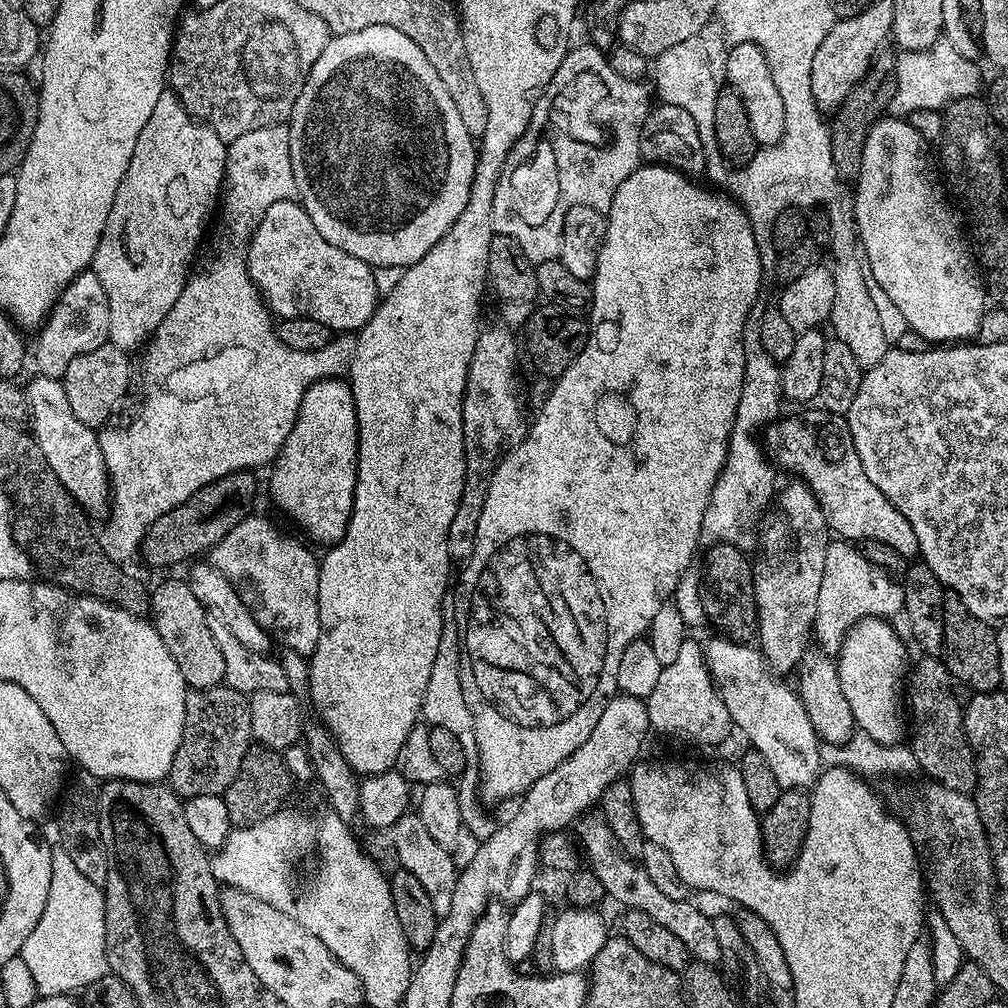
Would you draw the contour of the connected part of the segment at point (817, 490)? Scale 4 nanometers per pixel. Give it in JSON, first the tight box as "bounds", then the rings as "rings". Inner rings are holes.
{"bounds":[762,406,920,558],"rings":[[[819,406],[812,407],[800,410],[797,416],[785,415],[763,429],[762,444],[767,455],[780,468],[782,466],[792,472],[788,474],[795,474],[807,484],[822,506],[829,529],[837,537],[848,542],[886,542],[886,546],[894,546],[894,550],[905,558],[915,557],[920,547],[918,537],[914,535],[914,526],[910,526],[902,510],[898,510],[894,502],[890,502],[890,498],[886,498],[886,494],[882,494],[882,490],[866,478],[862,458],[858,458],[854,450],[847,419],[843,415],[826,412]]]}

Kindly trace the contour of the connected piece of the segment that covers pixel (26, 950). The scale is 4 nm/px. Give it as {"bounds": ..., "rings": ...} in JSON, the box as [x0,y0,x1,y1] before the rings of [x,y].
{"bounds":[19,847,109,996],"rings":[[[63,847],[52,849],[52,874],[46,910],[42,910],[42,918],[38,918],[19,956],[26,966],[30,966],[30,974],[34,974],[36,991],[40,996],[63,992],[76,994],[79,988],[87,989],[109,975],[104,893],[101,885],[90,882],[90,878],[74,866],[70,854],[66,854]]]}

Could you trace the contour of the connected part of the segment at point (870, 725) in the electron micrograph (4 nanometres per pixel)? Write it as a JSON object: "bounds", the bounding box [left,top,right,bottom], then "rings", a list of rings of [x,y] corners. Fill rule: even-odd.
{"bounds":[836,616,910,744],"rings":[[[879,616],[859,620],[844,636],[836,669],[842,682],[842,690],[846,694],[846,702],[850,702],[850,710],[854,710],[857,729],[870,734],[874,742],[899,744],[906,736],[906,673],[910,668],[910,659],[904,653],[904,644],[900,641],[899,634],[888,624],[891,623]]]}

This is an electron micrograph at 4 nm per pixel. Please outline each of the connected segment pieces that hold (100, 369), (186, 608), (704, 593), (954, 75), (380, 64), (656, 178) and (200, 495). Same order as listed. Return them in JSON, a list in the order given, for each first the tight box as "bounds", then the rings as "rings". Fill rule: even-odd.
[{"bounds":[62,342,130,430],"rings":[[[109,342],[98,346],[98,350],[86,350],[86,354],[78,354],[78,358],[74,358],[70,366],[66,366],[62,383],[66,390],[66,398],[70,402],[70,410],[74,410],[78,422],[82,422],[88,428],[100,430],[111,421],[108,419],[111,418],[112,411],[119,406],[120,399],[130,392],[128,356],[129,353],[125,349]]]},{"bounds":[150,579,226,688],"rings":[[[183,579],[164,580],[150,592],[150,612],[162,642],[174,654],[174,662],[178,662],[178,670],[182,670],[182,678],[193,688],[219,688],[224,684],[226,661],[222,658],[222,650],[212,633],[210,617],[194,598],[194,590]]]},{"bounds":[699,544,758,644],"rings":[[[716,544],[703,553],[704,565],[699,565],[700,600],[707,623],[717,628],[736,644],[755,641],[758,636],[758,606],[754,594],[752,560],[744,557],[745,549],[733,544]]]},{"bounds":[888,43,983,118],"rings":[[[943,43],[931,44],[920,52],[899,53],[896,61],[894,91],[888,103],[888,112],[897,118],[907,118],[916,110],[940,110],[953,100],[976,96],[983,89],[982,74],[979,66],[965,53],[955,50],[944,52]]]},{"bounds":[287,26,477,270],"rings":[[[366,26],[366,30],[354,30],[354,34],[332,36],[326,50],[318,54],[318,62],[310,70],[306,82],[302,86],[302,94],[294,102],[294,110],[287,121],[290,134],[290,162],[294,166],[294,182],[299,203],[303,204],[306,214],[310,214],[310,222],[330,242],[330,246],[338,246],[338,250],[346,250],[354,258],[366,262],[374,270],[380,268],[396,268],[403,270],[418,262],[418,258],[426,258],[430,250],[434,250],[434,242],[458,222],[462,210],[466,210],[466,200],[470,198],[470,188],[474,182],[474,166],[476,165],[477,145],[474,137],[462,123],[454,101],[449,92],[440,87],[438,72],[430,66],[426,54],[411,40],[402,34],[402,30],[394,30],[394,26]]]},{"bounds":[458,163,766,802],"rings":[[[645,163],[622,182],[613,204],[606,211],[608,225],[604,245],[600,247],[598,266],[590,281],[593,321],[588,340],[568,369],[555,377],[553,384],[556,385],[545,398],[536,421],[531,421],[526,435],[504,453],[504,459],[488,476],[488,493],[484,496],[482,514],[478,518],[478,538],[474,554],[463,565],[461,600],[458,600],[459,611],[468,612],[468,620],[466,616],[462,624],[460,649],[462,695],[470,706],[470,714],[474,714],[474,738],[480,759],[480,795],[488,802],[508,800],[511,796],[523,797],[538,778],[550,774],[554,766],[570,758],[570,754],[590,738],[590,730],[598,726],[602,710],[606,710],[612,697],[617,695],[616,675],[622,650],[647,633],[650,622],[654,622],[654,614],[673,599],[679,579],[694,564],[692,554],[698,550],[699,526],[711,501],[715,483],[723,474],[731,430],[738,414],[746,367],[744,330],[752,308],[758,304],[756,295],[766,273],[759,260],[752,223],[744,208],[723,191],[703,188],[692,180],[695,179],[691,175],[679,172],[677,168]]]},{"bounds":[139,470,256,568],"rings":[[[252,470],[231,472],[198,490],[182,506],[166,510],[146,529],[140,540],[139,559],[144,559],[152,568],[168,568],[171,564],[180,564],[183,560],[203,557],[212,551],[238,522],[253,515],[252,503],[256,500],[256,476]],[[191,556],[196,556],[192,557]]]}]

